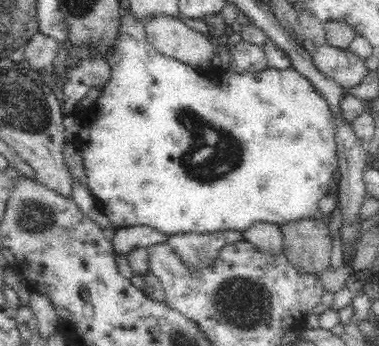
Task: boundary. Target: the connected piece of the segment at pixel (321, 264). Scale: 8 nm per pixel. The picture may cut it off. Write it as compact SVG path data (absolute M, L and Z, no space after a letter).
M302 219L279 225L283 254L290 265L320 275L330 267L333 236L321 219Z

